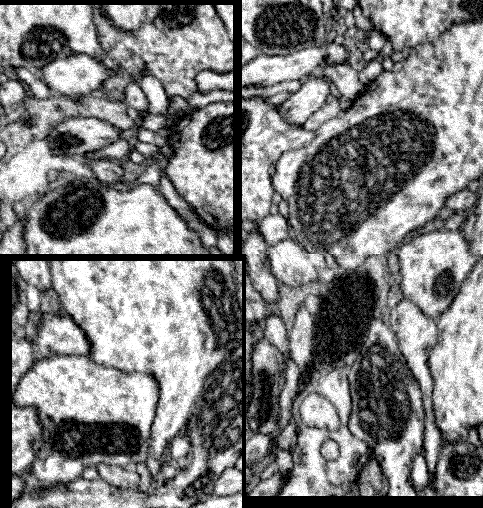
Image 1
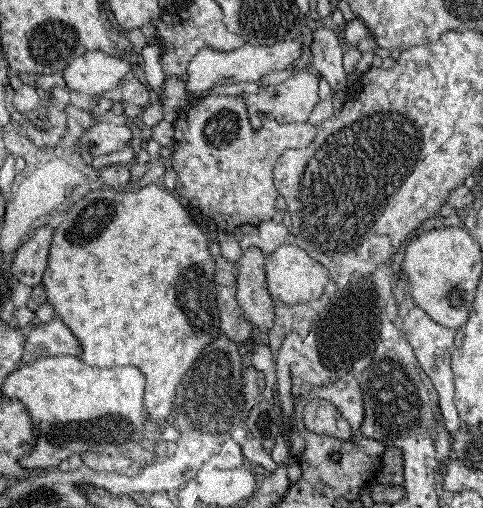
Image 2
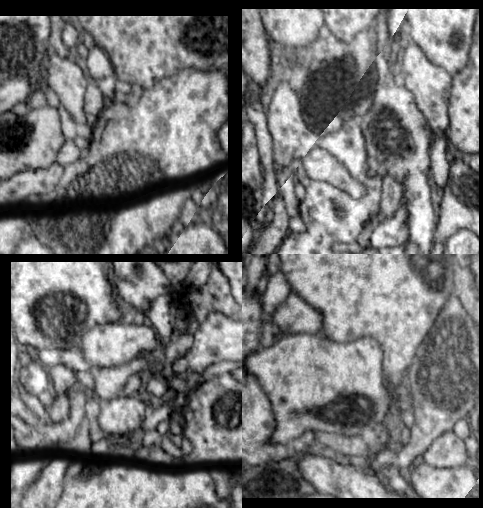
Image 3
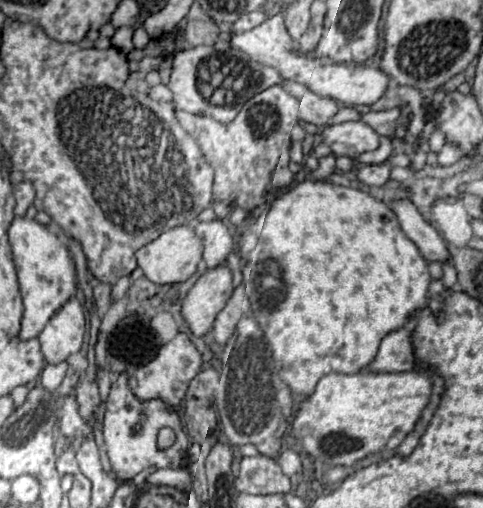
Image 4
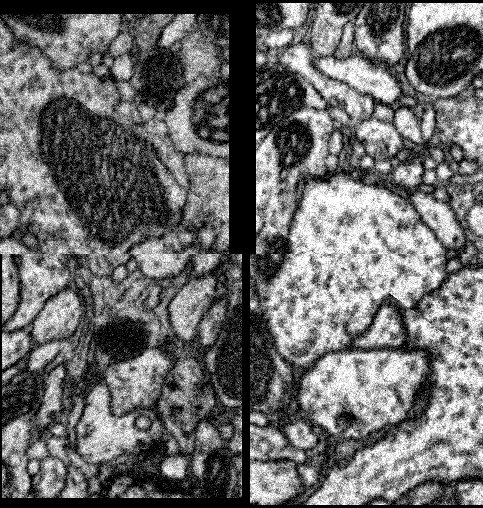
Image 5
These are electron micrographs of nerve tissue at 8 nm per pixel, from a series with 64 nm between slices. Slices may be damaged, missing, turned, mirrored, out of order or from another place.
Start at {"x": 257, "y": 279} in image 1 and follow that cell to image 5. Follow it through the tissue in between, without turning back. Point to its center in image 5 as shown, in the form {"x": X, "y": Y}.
{"x": 185, "y": 308}

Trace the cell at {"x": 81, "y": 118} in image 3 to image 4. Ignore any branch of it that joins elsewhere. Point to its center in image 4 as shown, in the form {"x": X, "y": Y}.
{"x": 159, "y": 25}

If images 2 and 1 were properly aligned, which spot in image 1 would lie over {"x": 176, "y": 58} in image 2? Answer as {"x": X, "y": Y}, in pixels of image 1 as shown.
{"x": 175, "y": 69}

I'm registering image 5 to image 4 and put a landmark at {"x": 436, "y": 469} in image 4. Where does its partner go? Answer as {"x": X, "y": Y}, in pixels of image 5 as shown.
{"x": 443, "y": 449}

